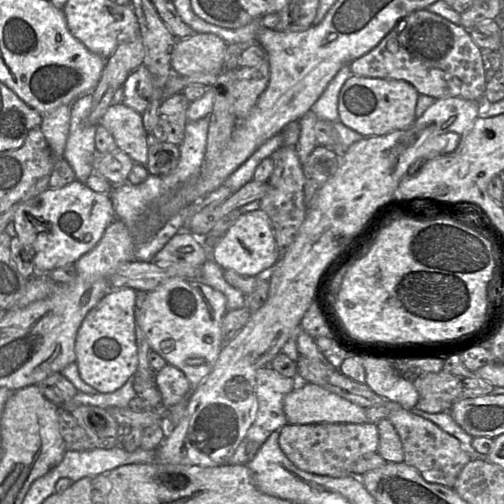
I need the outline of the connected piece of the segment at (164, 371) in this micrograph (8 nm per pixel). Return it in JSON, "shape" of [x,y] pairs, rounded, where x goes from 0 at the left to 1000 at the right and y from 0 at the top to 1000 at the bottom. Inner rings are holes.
{"shape":[[[331,722],[310,738],[308,762],[325,804],[337,813],[379,778],[379,762],[367,742],[343,724]]]}

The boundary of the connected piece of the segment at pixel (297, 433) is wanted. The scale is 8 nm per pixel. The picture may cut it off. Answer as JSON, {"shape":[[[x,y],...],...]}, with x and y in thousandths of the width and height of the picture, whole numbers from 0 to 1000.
{"shape":[[[730,837],[567,841],[554,859],[554,885],[585,925],[615,938],[659,946],[692,944],[696,921],[730,897],[746,897],[750,883],[748,841]]]}

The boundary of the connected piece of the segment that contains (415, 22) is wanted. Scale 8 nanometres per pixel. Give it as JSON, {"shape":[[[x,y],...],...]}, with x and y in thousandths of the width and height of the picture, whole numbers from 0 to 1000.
{"shape":[[[847,16],[819,22],[800,34],[756,83],[724,109],[694,125],[704,151],[802,159],[817,167],[831,187],[863,196],[919,194],[954,200],[966,167],[956,97],[933,71],[935,60],[923,58],[893,40],[853,24]]]}

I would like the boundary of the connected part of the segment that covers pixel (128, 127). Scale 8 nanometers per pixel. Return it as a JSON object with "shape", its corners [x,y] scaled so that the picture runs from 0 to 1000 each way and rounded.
{"shape":[[[222,206],[206,224],[198,246],[226,272],[232,294],[260,312],[268,323],[290,331],[296,268],[282,228],[246,206]]]}

